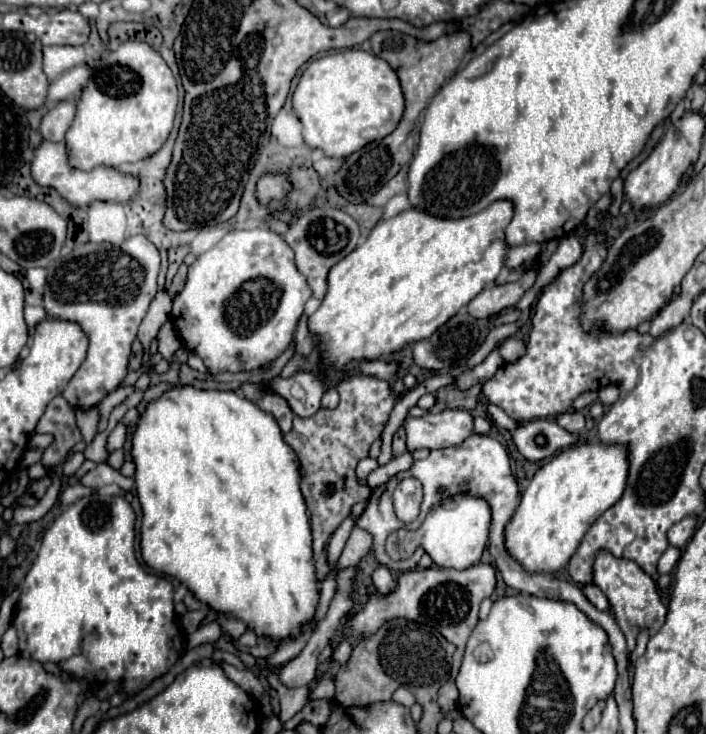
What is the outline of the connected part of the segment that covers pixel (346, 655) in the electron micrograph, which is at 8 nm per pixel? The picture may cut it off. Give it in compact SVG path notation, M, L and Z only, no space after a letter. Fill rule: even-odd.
M342 639L334 649L334 661L340 661L340 663L334 663L334 665L336 667L346 665L346 661L350 659L350 653L352 653L352 643L348 639Z

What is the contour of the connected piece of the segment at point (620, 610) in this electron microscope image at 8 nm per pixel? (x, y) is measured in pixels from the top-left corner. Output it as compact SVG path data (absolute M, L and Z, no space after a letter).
M602 549L596 553L596 561L592 567L592 581L608 597L614 617L616 617L616 623L620 625L622 633L628 637L628 651L634 651L636 635L642 627L650 627L650 631L658 631L664 625L667 608L660 603L656 583L634 561L618 559L610 551Z

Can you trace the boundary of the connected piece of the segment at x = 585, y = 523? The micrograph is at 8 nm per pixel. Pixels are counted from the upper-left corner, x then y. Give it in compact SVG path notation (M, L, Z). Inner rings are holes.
M594 441L594 443L576 443L570 449L560 451L536 471L528 489L522 493L520 505L506 527L506 549L510 551L510 555L514 555L514 559L518 559L518 563L522 563L522 567L530 567L530 571L558 571L570 561L590 525L606 509L618 503L618 499L626 489L626 479L628 479L626 445L618 443L606 445L602 441Z

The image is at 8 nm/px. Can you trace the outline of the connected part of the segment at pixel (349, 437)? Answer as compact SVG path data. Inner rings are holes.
M350 375L336 383L340 403L336 409L320 407L318 413L310 417L294 417L294 427L284 435L284 441L294 449L304 479L302 493L308 505L314 549L320 553L330 541L336 527L350 515L356 501L368 500L371 489L360 485L354 469L360 459L368 457L370 445L380 439L382 429L388 423L390 411L394 407L394 395L388 381L366 375Z

